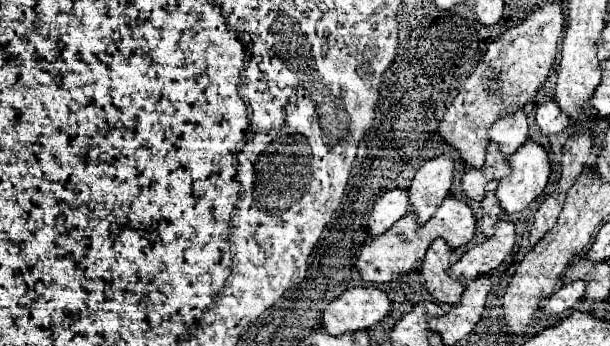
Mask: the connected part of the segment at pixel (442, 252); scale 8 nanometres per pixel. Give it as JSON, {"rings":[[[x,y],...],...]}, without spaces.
{"rings":[[[435,240],[429,246],[421,268],[427,292],[441,304],[459,304],[461,292],[463,292],[463,284],[447,276],[451,254],[453,250],[445,244],[445,240]]]}

